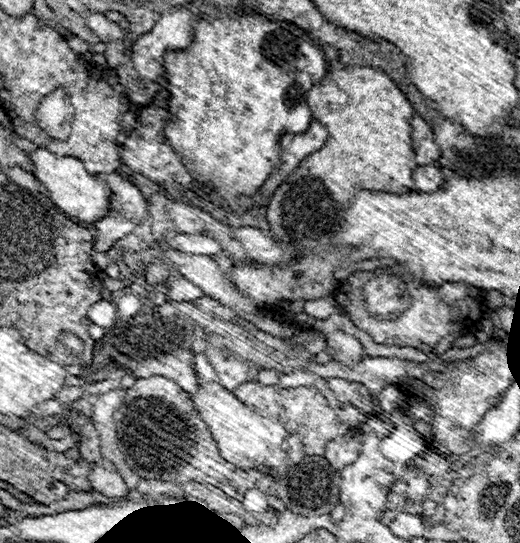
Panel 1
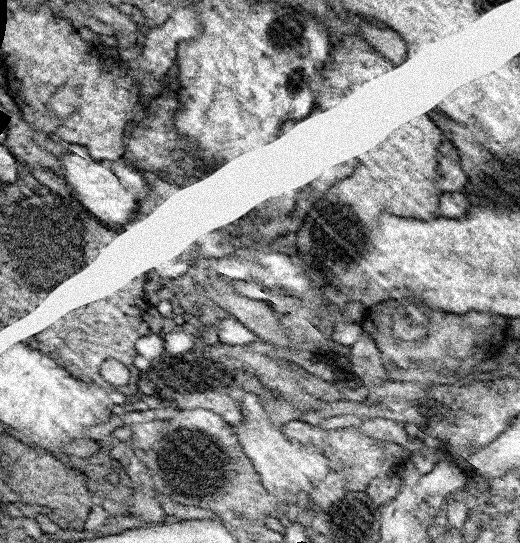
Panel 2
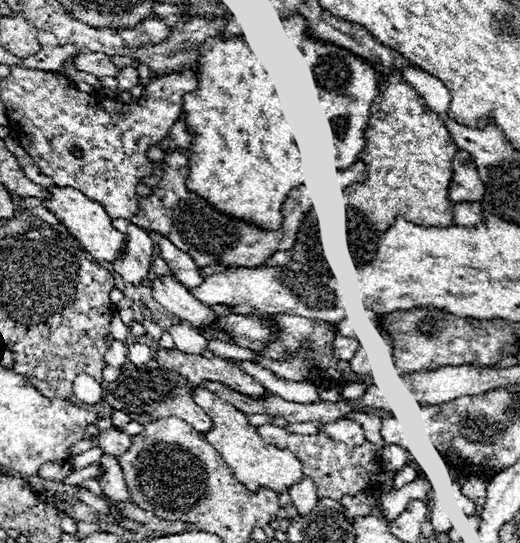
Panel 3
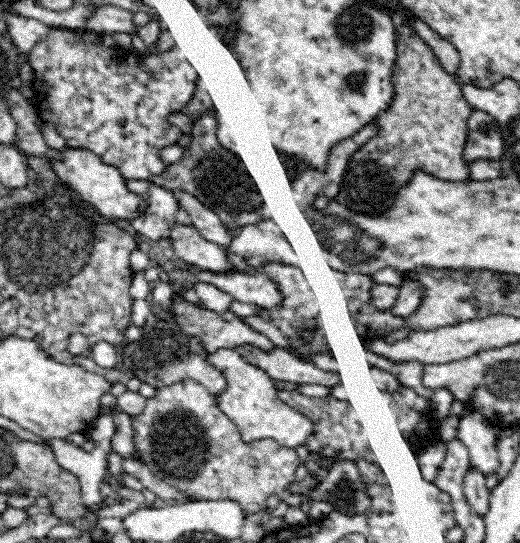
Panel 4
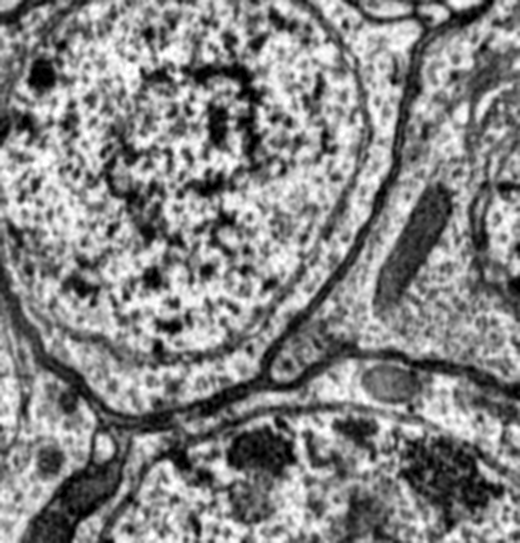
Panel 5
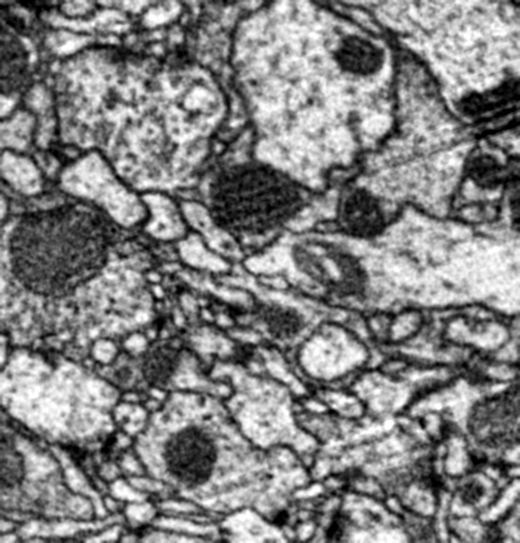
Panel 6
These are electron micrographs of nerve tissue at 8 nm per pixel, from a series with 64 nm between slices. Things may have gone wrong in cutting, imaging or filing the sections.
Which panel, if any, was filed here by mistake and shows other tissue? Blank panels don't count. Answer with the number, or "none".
5

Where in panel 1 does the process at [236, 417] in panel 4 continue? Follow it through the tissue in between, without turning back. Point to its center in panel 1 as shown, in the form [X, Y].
[246, 440]

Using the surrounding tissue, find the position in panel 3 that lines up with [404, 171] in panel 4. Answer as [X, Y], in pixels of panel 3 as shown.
[382, 214]

